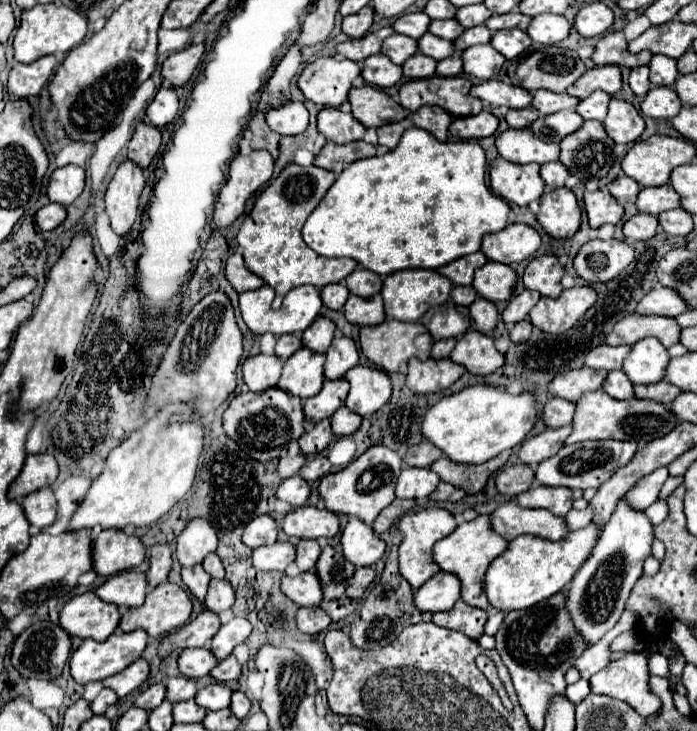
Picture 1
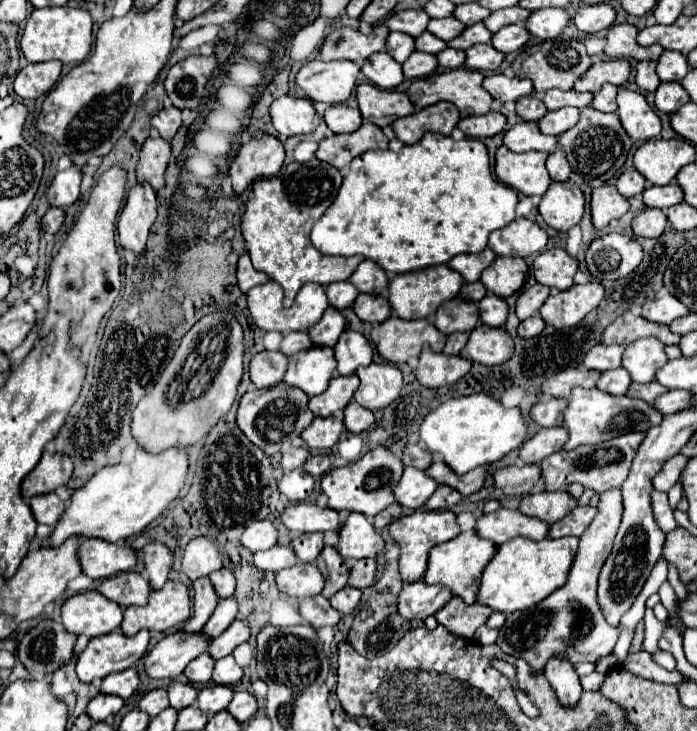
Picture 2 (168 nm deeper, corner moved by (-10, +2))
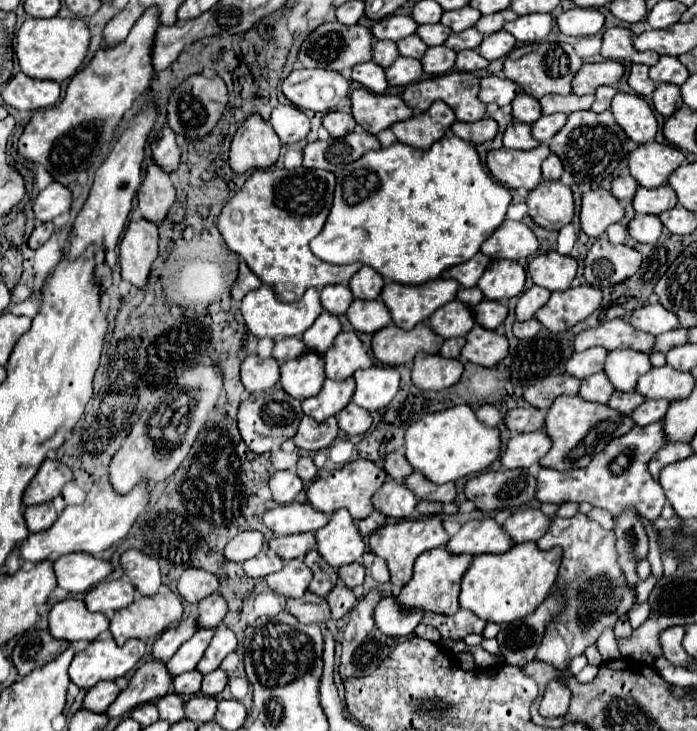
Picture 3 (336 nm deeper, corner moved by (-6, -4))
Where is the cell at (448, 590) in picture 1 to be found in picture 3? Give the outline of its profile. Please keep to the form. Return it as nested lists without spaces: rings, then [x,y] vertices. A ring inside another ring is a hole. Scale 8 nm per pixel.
[[[384,597],[374,611],[374,623],[378,625],[378,631],[382,631],[382,635],[406,637],[420,623],[422,615],[422,611],[404,611],[402,607],[398,607],[394,597]]]

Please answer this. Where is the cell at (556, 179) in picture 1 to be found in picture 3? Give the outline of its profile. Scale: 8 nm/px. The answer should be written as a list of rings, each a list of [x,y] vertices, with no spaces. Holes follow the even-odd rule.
[[[550,153],[542,161],[542,177],[546,181],[556,181],[556,179],[560,179],[560,175],[562,175],[562,163],[560,163],[560,159],[554,153]]]

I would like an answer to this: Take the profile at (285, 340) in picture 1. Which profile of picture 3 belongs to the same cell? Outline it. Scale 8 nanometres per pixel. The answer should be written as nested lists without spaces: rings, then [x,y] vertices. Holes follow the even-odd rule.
[[[286,337],[286,339],[278,339],[272,351],[272,357],[278,363],[284,363],[286,359],[296,359],[298,355],[304,353],[304,343],[298,337]]]

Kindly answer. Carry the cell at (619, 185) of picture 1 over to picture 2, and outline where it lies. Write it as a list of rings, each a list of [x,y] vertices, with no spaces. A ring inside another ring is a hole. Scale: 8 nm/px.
[[[630,169],[618,177],[616,187],[624,197],[634,197],[646,189],[646,179],[636,169]]]

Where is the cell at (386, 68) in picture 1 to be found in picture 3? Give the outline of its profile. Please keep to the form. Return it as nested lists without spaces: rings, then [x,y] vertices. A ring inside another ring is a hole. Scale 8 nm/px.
[[[374,61],[358,63],[358,67],[352,69],[352,79],[358,81],[362,87],[374,91],[374,93],[384,93],[388,87],[384,69],[380,65],[376,65]]]

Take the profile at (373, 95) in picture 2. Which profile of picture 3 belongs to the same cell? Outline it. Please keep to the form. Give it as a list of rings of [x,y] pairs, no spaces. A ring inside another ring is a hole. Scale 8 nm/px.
[[[360,87],[352,91],[350,99],[354,121],[370,135],[378,135],[390,125],[414,115],[414,111],[398,95],[378,95]]]

